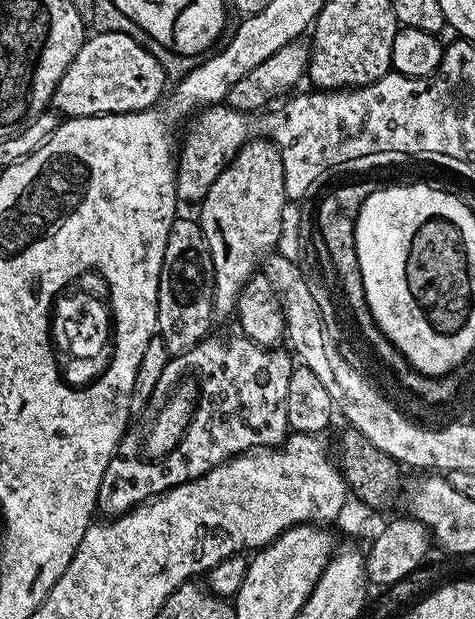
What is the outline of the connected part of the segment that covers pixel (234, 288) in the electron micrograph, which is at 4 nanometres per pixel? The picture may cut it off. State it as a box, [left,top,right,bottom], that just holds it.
[197,139,287,314]

